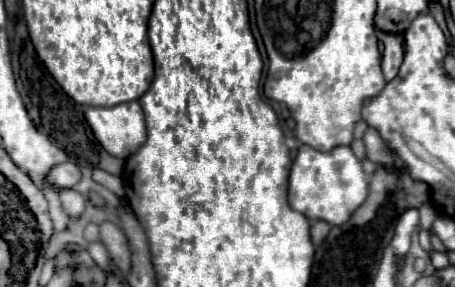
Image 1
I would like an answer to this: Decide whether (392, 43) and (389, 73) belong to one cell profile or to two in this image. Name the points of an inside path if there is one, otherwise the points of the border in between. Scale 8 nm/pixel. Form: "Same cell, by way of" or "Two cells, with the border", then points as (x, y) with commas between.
Same cell, by way of (389, 58)

